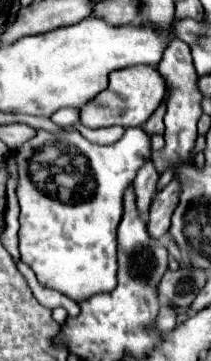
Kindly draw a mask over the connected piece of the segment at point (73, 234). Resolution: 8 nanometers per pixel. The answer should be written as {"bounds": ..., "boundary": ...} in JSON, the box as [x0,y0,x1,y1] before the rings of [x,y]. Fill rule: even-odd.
{"bounds":[17,128,151,302],"boundary":[[[127,128],[125,136],[111,146],[97,146],[85,140],[79,132],[45,132],[39,130],[35,138],[25,142],[17,150],[19,166],[19,206],[21,206],[21,230],[19,230],[19,250],[21,260],[35,272],[41,286],[57,290],[75,302],[87,300],[101,292],[111,292],[117,284],[117,226],[123,216],[123,192],[133,182],[137,170],[147,160],[151,146],[143,128]],[[65,142],[77,148],[87,162],[93,166],[93,176],[97,182],[97,194],[89,202],[65,204],[37,190],[29,178],[27,164],[29,158],[41,150],[45,144]]]}

